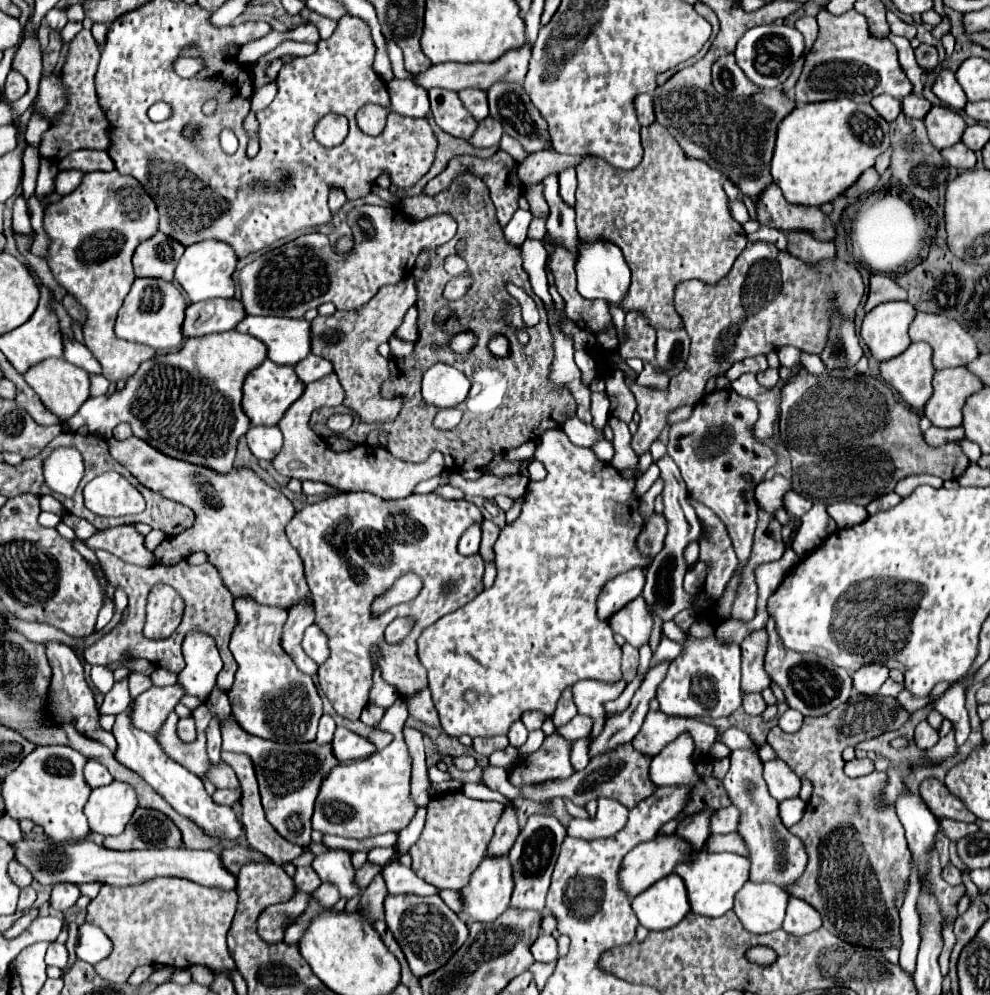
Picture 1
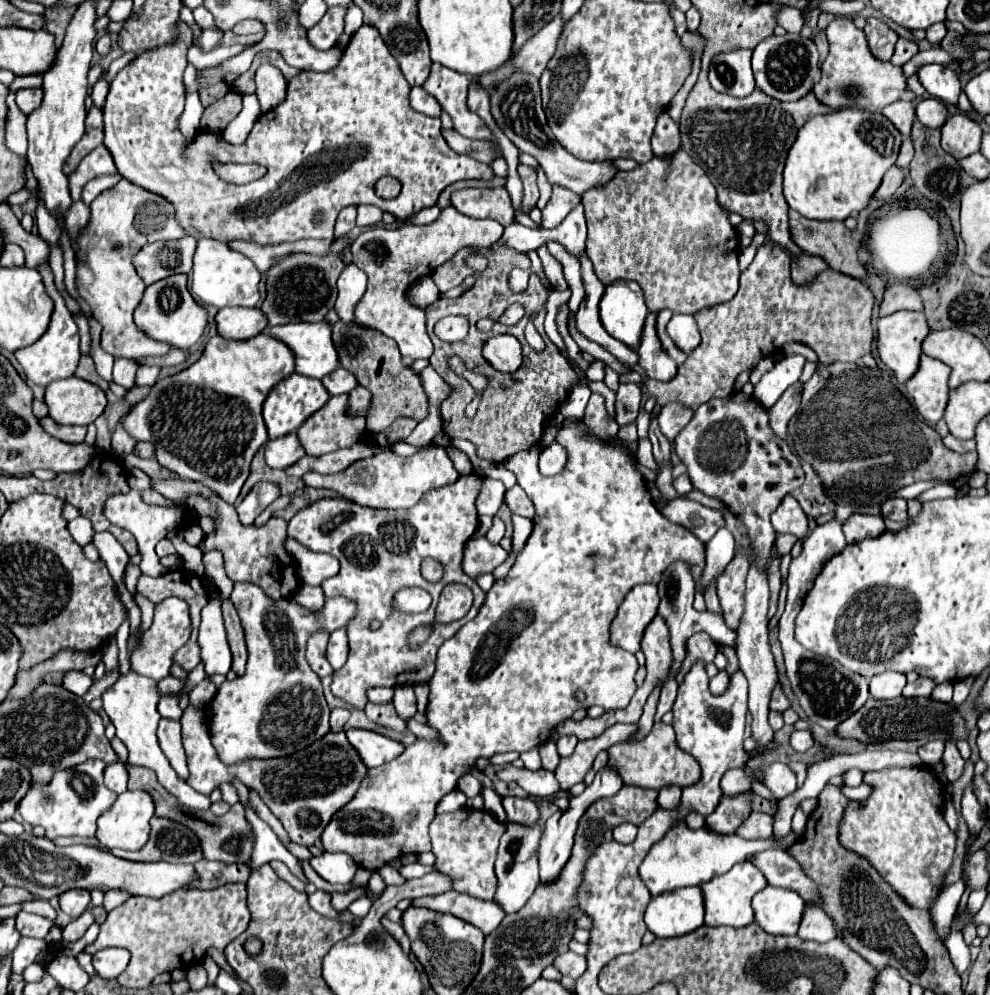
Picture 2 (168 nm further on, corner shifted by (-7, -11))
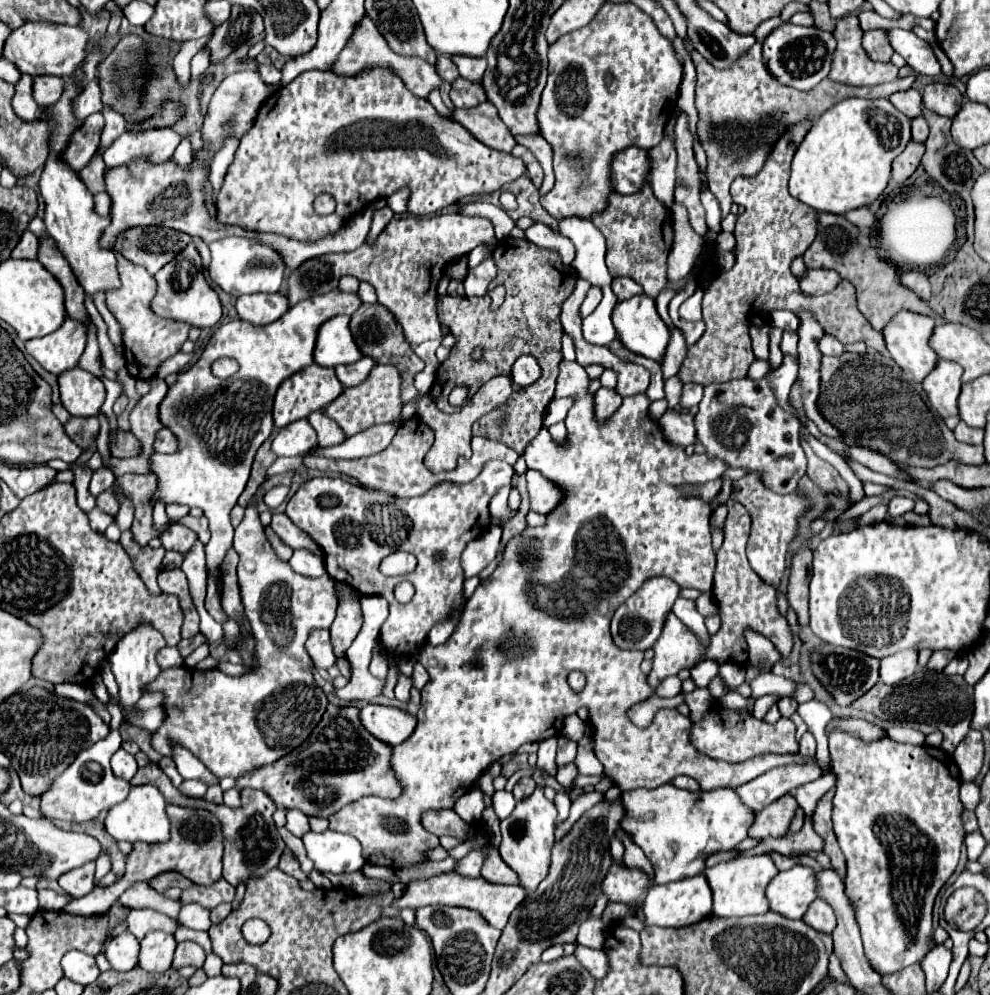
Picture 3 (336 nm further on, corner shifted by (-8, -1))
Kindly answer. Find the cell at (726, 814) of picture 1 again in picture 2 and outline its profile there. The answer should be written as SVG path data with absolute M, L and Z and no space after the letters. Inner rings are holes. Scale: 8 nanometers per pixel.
M751 813L735 833L743 839L769 839L773 833L773 817L767 813Z

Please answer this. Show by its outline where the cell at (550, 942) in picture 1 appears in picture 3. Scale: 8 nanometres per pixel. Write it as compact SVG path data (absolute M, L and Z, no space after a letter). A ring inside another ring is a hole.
M576 945L574 957L580 961L580 965L584 969L590 971L590 975L594 979L604 977L604 973L608 971L608 961L606 961L608 957L604 957L602 949L590 949L590 947L584 947L584 945Z

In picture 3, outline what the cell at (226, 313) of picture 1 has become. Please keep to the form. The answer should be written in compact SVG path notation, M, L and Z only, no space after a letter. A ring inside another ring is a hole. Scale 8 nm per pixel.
M280 293L242 295L236 301L236 311L242 321L252 325L268 325L288 311L288 301L284 301L284 295Z

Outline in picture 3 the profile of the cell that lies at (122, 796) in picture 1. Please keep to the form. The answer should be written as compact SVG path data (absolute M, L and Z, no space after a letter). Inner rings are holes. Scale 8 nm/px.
M136 785L130 789L128 797L114 805L108 815L106 815L106 831L114 837L114 839L124 839L124 841L144 841L144 843L160 843L160 841L168 841L168 833L170 833L170 821L166 817L166 801L162 797L162 793L154 787L154 785Z

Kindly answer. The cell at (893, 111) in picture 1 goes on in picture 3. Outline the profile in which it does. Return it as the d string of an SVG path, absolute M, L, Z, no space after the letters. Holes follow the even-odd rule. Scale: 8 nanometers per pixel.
M908 89L908 91L900 91L888 97L890 103L900 109L902 113L906 113L908 119L914 119L922 113L922 95L916 89Z

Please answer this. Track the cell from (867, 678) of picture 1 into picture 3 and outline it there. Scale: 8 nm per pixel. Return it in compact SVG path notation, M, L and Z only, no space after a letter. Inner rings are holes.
M906 649L904 653L896 653L880 661L880 681L886 685L896 685L908 679L916 671L916 649Z

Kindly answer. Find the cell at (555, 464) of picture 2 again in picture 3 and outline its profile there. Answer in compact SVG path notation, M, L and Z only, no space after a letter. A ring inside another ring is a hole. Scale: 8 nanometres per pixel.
M562 421L556 423L556 425L552 425L548 431L550 431L552 439L554 439L558 445L564 445L564 443L566 443L566 435L568 435L568 431L566 431L566 425L564 425Z

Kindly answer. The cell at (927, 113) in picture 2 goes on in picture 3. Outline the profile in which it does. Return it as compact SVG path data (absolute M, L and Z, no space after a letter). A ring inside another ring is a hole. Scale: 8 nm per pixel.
M930 83L922 91L922 101L924 107L944 115L944 117L954 117L954 113L962 107L962 95L954 85L946 83Z

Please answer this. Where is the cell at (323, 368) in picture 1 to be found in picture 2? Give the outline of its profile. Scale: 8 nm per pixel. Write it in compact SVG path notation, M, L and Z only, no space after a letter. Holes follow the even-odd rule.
M339 367L337 371L333 371L323 379L323 385L331 395L343 395L343 393L347 395L357 387L357 379L353 379L353 375L347 369Z

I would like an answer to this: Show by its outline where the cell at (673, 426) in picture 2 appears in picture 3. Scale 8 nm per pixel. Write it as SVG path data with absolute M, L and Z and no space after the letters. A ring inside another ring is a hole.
M688 383L682 387L682 397L680 397L680 407L690 409L694 405L698 405L702 399L702 387L696 383Z

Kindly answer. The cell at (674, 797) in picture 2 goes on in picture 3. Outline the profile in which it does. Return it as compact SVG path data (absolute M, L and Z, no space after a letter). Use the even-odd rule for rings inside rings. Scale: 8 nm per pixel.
M664 783L656 789L636 789L622 793L628 817L624 817L624 829L632 833L632 839L654 867L656 883L672 883L684 877L694 877L704 871L704 863L712 853L730 851L746 839L752 813L740 805L734 789L712 791L686 791L672 783Z

